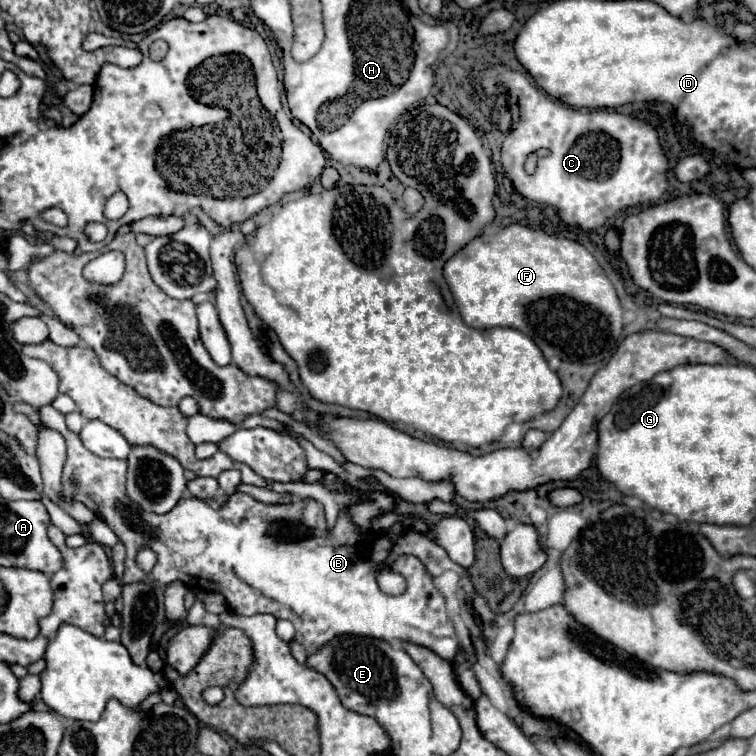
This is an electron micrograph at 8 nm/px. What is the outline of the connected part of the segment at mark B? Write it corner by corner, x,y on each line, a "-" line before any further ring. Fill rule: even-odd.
41,406
39,414
41,414
43,424
47,428
57,430
67,442
67,462
65,462
65,470
63,470
63,498
65,500
61,502
61,506
69,508
73,498
81,500
89,510
93,510
97,516
101,516
111,526
111,530
119,536
119,540
127,548
123,584
135,584
135,582
145,580
145,584
155,582
155,584
165,586
165,584
179,580
183,584
189,584
189,588
197,590
197,592
219,592
225,596
229,608
235,614
251,616
251,614
271,612
277,618
291,620
297,630
295,640
299,644
303,644
309,654
317,652
321,646
325,646
335,636
355,634
355,636
381,638
387,642
401,640
401,642
425,646
431,652
435,652
437,656
441,656
443,660
453,664
453,660
459,652
459,642
457,642
453,620
447,616
445,598
433,586
433,576
427,572
427,568
419,562
417,556
403,554
393,562
393,570
405,576
407,590
401,596
383,594
375,582
375,572
383,566
383,562
381,564
373,562
371,538
369,538
369,542
365,542
365,534
359,532
359,528
353,524
351,516
345,510
339,512
335,526
327,528
323,506
313,498
303,498
303,500
297,500
287,506
267,506
267,504
257,502
249,494
233,494
227,500
227,504
219,510
219,516
217,516
217,512
209,512
207,504
203,504
203,500
197,500
197,498
181,500
171,512
167,512
163,516
147,514
139,506
135,506
125,494
125,462
123,460
99,458
99,456
91,454
81,444
79,436
67,430
65,416
61,412
57,412
53,406
-
217,520
225,520
225,530
217,530
-
197,540
203,540
203,544
205,544
203,554
197,554
197,556
185,554
185,542
197,542
-
143,544
149,544
159,556
153,572
149,572
149,574
145,574
145,572
141,574
141,568
133,560
137,550

